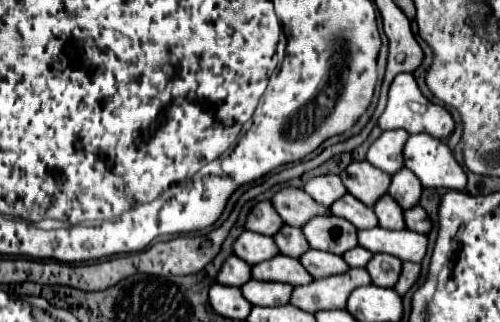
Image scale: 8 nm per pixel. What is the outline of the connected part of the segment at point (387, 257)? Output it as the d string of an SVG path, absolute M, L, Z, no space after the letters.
M375 254L373 260L367 264L367 270L375 286L393 288L401 276L401 260L391 254Z

